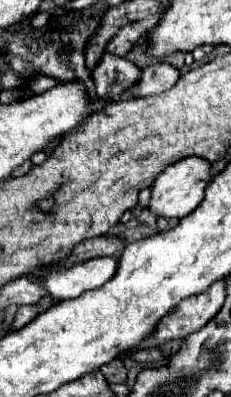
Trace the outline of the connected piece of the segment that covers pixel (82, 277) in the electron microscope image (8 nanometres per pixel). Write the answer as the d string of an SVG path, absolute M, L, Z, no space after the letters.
M100 256L86 262L80 262L78 266L58 270L54 266L42 268L42 284L48 290L48 294L56 300L68 300L76 298L86 290L94 290L104 286L118 270L118 258L114 256Z

